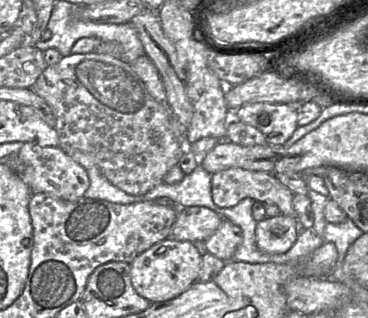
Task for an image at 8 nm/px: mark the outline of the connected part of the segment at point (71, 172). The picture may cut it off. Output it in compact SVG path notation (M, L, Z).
M25 142L19 151L19 158L23 162L23 174L20 176L28 184L32 194L46 193L64 200L76 201L84 197L90 185L87 170L59 146L40 146L34 142Z

